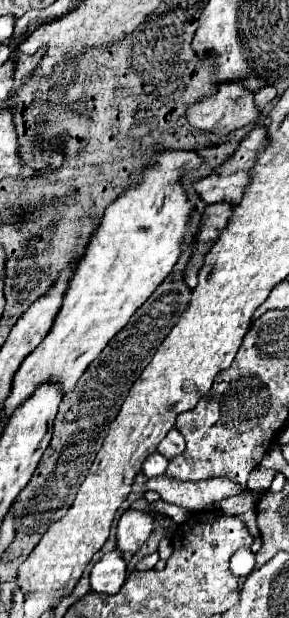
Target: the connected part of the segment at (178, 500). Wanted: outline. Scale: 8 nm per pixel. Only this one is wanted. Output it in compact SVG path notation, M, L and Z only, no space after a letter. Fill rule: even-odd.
M168 476L150 478L146 484L148 490L160 494L164 502L200 512L210 504L218 504L228 496L238 496L244 488L228 478L208 478L200 482L182 482Z

